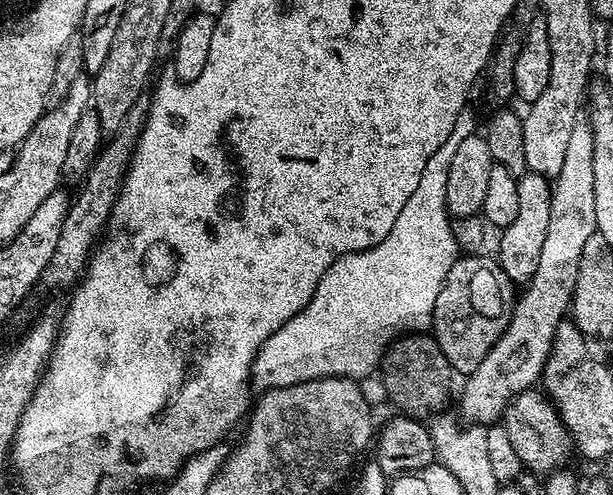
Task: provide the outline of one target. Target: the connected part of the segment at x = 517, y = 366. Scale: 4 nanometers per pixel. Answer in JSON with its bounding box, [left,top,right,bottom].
[457,118,597,426]

